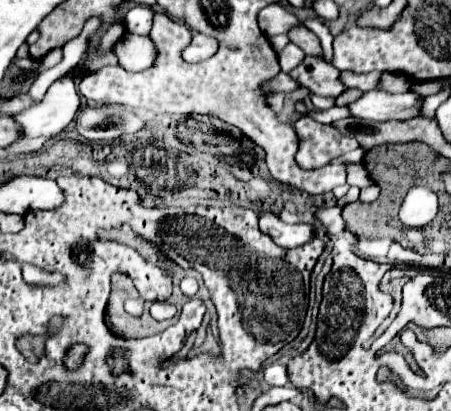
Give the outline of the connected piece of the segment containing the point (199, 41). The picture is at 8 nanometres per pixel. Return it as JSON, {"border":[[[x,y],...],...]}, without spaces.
{"border":[[[193,33],[191,43],[185,47],[185,51],[181,55],[187,63],[199,63],[199,61],[209,59],[215,51],[217,51],[215,39],[209,39],[207,35],[201,35],[201,33]]]}

